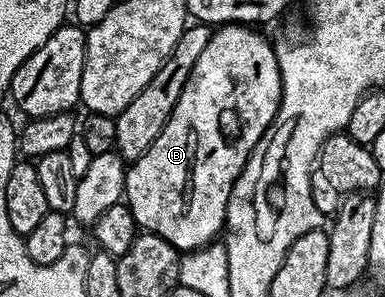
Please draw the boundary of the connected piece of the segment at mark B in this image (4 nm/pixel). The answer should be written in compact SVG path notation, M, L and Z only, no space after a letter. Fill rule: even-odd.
M227 23L219 26L211 34L208 45L204 45L204 53L200 53L200 57L196 57L196 65L192 65L192 69L188 73L188 81L180 93L180 97L172 109L172 117L164 125L160 137L156 137L156 141L152 141L148 153L144 153L139 159L133 160L126 168L124 202L130 208L132 217L138 222L138 226L143 232L164 237L164 241L172 244L179 253L189 253L198 250L200 247L206 247L223 234L226 225L226 206L230 200L234 183L240 177L246 162L249 161L251 151L260 141L262 134L272 126L278 112L278 106L282 100L282 78L280 77L280 65L278 64L278 51L258 31L261 30L250 25Z

